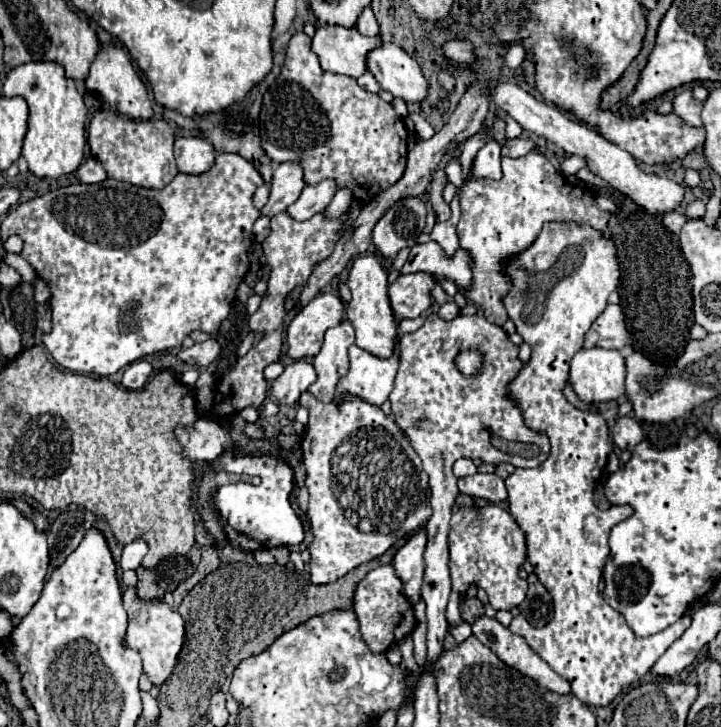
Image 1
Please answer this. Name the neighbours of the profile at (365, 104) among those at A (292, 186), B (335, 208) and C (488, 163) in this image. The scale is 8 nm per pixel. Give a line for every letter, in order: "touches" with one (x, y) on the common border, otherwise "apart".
A: touches (298, 164)
B: touches (348, 190)
C: apart

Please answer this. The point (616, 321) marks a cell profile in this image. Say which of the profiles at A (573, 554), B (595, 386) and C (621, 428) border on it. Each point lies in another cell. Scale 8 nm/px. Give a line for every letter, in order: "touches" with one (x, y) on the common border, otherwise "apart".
A: touches (592, 324)
B: touches (603, 348)
C: apart

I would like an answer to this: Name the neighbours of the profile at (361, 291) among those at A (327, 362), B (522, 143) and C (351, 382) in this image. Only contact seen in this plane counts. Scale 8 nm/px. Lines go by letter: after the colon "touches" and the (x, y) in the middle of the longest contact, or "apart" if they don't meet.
A: touches (352, 328)
B: apart
C: touches (374, 354)

